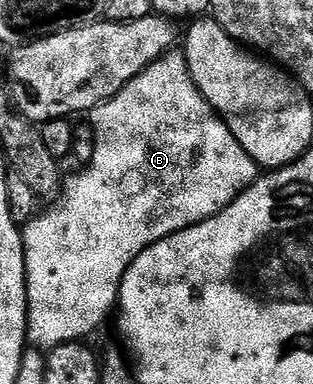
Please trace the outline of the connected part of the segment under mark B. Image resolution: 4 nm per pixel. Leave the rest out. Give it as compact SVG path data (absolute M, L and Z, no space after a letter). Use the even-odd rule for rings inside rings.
M179 50L166 52L160 60L153 62L141 74L137 74L137 78L133 78L116 96L103 101L96 108L92 108L89 113L89 123L92 130L95 131L96 140L90 164L79 170L81 172L76 176L71 176L68 180L66 177L57 199L52 203L56 204L48 212L46 209L42 214L36 216L30 224L26 225L23 232L23 246L27 249L27 270L28 273L33 274L34 287L35 284L39 287L39 296L44 300L43 312L32 311L29 316L29 344L32 349L54 350L60 344L73 344L82 341L87 338L83 336L97 331L106 322L107 315L111 311L113 313L116 311L119 303L119 288L123 285L125 274L132 262L144 250L159 240L169 239L174 232L184 232L189 226L213 218L221 210L225 210L225 206L232 204L261 175L259 165L255 163L253 158L249 158L249 154L245 154L241 142L237 142L237 138L233 138L227 123L211 109L211 103L203 97L201 90L197 90L197 86L189 74L187 57ZM75 252L79 252L80 256L79 272L75 269L74 262L71 261Z

